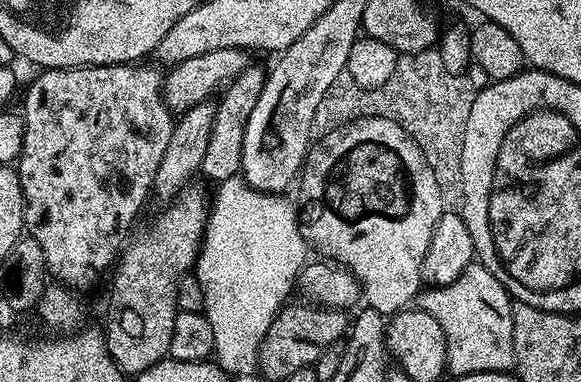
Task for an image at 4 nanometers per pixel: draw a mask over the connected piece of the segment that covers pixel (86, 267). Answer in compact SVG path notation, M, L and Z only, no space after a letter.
M120 64L117 66L68 66L62 70L44 69L31 82L27 95L23 98L23 147L17 159L19 183L23 189L23 221L30 237L41 244L41 252L45 252L47 273L56 283L68 288L80 288L95 282L102 270L110 271L121 247L124 245L123 234L132 233L131 225L143 206L143 201L151 194L151 177L157 172L157 164L161 164L161 156L165 156L165 144L169 144L169 136L175 130L176 119L163 98L162 73L143 66L147 64Z

